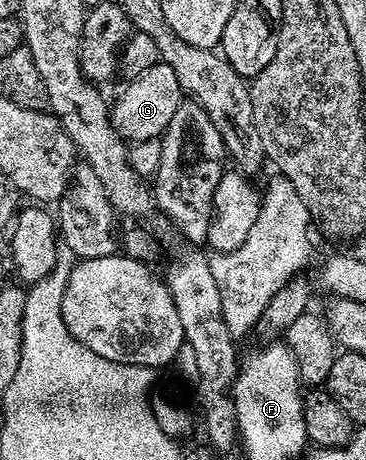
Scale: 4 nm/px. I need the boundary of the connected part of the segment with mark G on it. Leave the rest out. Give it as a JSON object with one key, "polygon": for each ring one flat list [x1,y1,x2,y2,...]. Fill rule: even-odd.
{"polygon":[[163,62,151,65,147,73,143,73,138,79,128,80,124,86,121,96,115,101,112,100,109,109,109,120,117,134,130,144,148,139,160,139,167,125,171,125,175,109,183,106,183,92,171,65]]}

